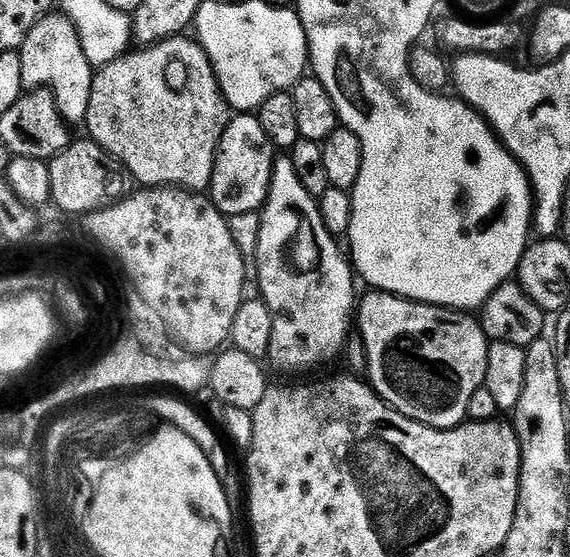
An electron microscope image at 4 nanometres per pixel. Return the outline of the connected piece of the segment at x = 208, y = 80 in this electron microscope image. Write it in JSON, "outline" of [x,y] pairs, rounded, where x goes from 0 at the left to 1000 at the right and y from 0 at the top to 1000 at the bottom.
{"outline":[[[332,63],[296,65],[277,79],[244,84],[223,101],[207,97],[170,124],[158,163],[154,205],[147,217],[156,250],[188,280],[212,294],[249,334],[325,338],[349,348],[368,334],[375,303],[375,273],[396,230],[400,189],[382,160],[382,144],[361,92]]]}

